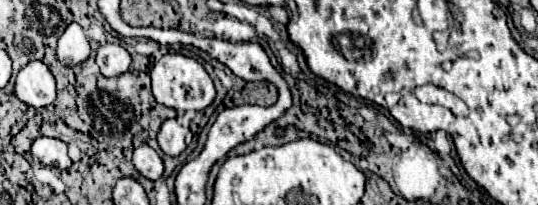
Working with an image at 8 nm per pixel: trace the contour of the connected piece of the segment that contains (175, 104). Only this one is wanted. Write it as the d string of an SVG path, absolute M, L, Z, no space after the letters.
M181 53L161 57L151 71L151 79L153 79L153 97L161 105L167 105L175 111L203 111L215 99L215 85L207 71L203 69L203 65Z

